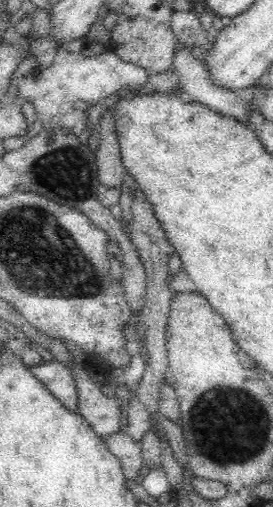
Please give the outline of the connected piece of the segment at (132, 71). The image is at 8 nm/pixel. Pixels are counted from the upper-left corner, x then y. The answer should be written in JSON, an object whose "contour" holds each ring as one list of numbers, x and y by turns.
{"contour":[[70,42,58,44,54,60,41,69,36,67,30,73,19,75,17,83,20,96,25,103,31,103,35,109,36,119,42,123,42,130,50,132,56,128,78,127,82,133,86,129,86,116,76,103,98,103,102,97,108,97,131,87,138,89,148,81,149,73,130,61,124,61,116,55,110,45,103,45,97,53,84,55,81,51,68,51]]}

